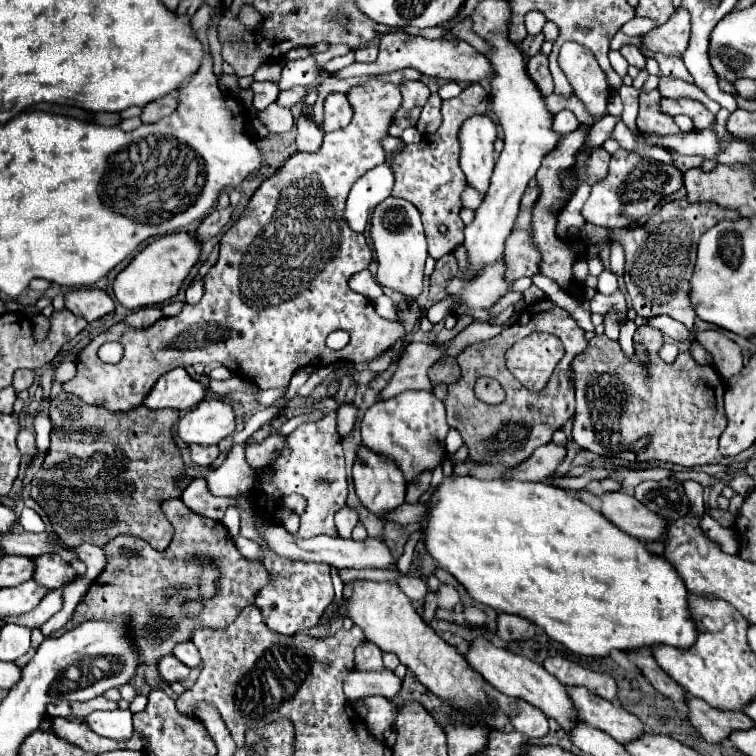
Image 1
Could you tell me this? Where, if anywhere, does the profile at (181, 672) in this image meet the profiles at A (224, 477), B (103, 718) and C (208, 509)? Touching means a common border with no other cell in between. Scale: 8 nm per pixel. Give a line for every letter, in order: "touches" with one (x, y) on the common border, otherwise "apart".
A: apart
B: apart
C: apart

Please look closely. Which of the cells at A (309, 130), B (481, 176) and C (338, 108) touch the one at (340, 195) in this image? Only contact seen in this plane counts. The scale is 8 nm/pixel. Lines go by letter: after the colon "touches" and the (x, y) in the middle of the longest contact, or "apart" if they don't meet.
A: touches (313, 151)
B: apart
C: touches (351, 117)

